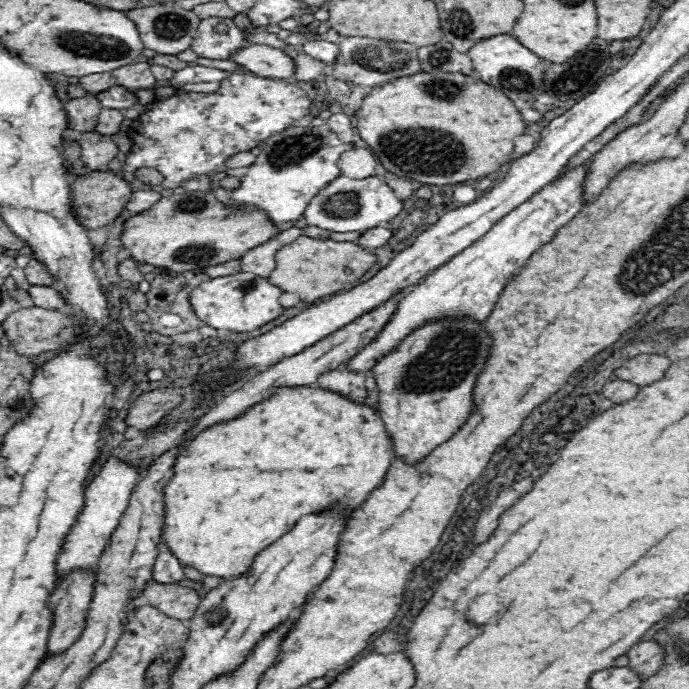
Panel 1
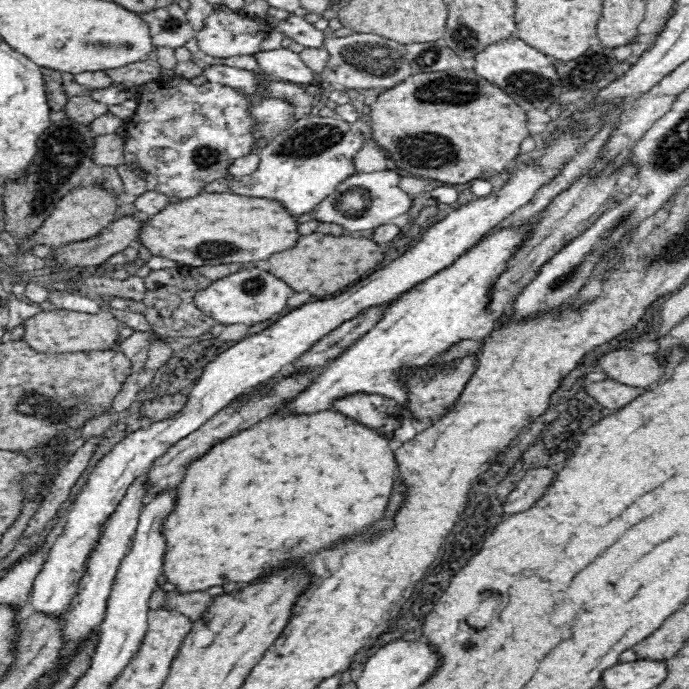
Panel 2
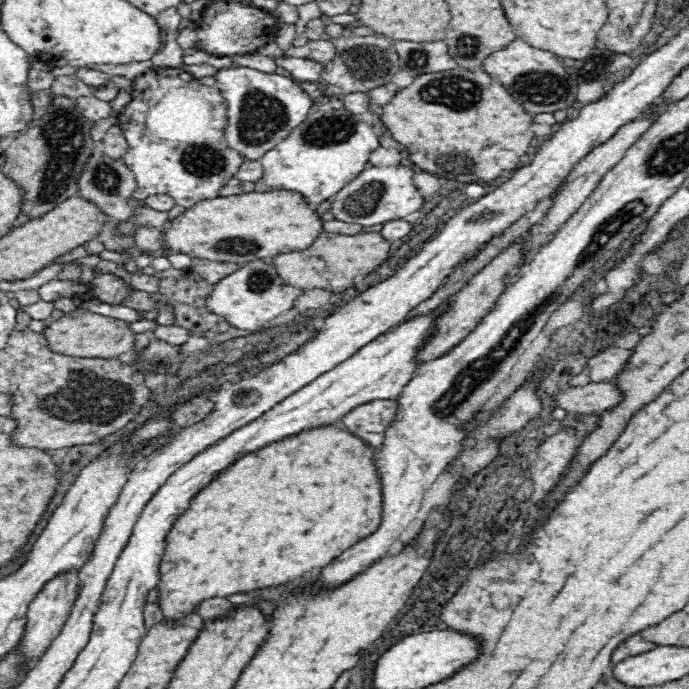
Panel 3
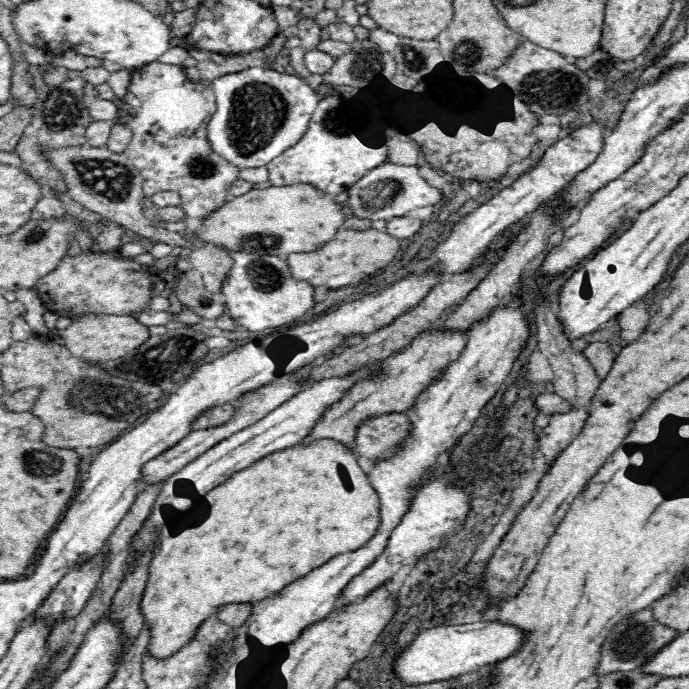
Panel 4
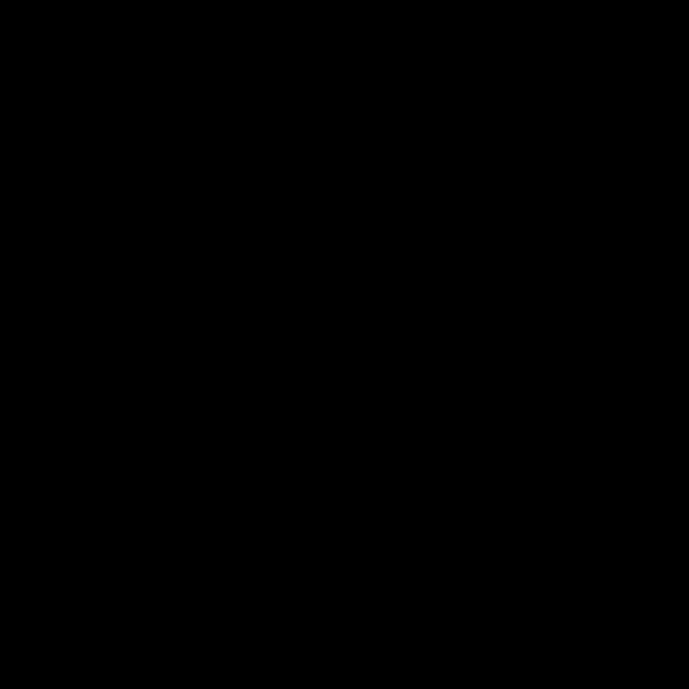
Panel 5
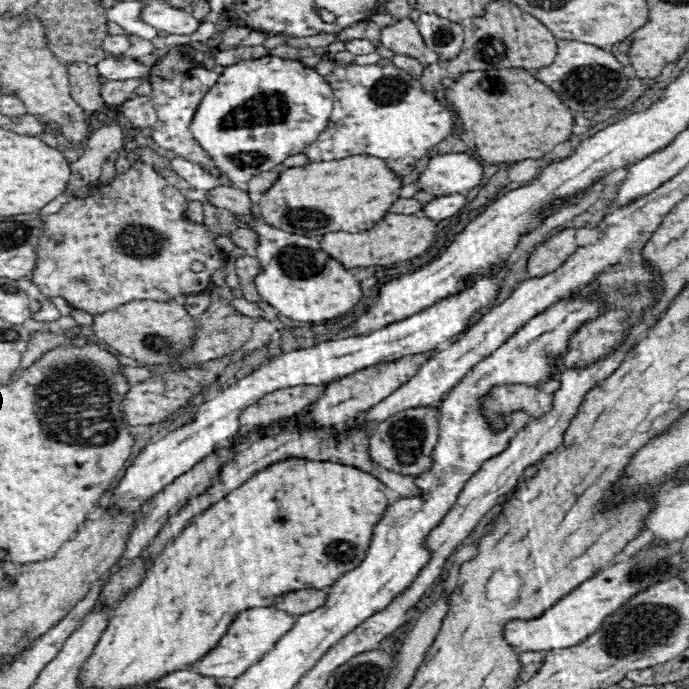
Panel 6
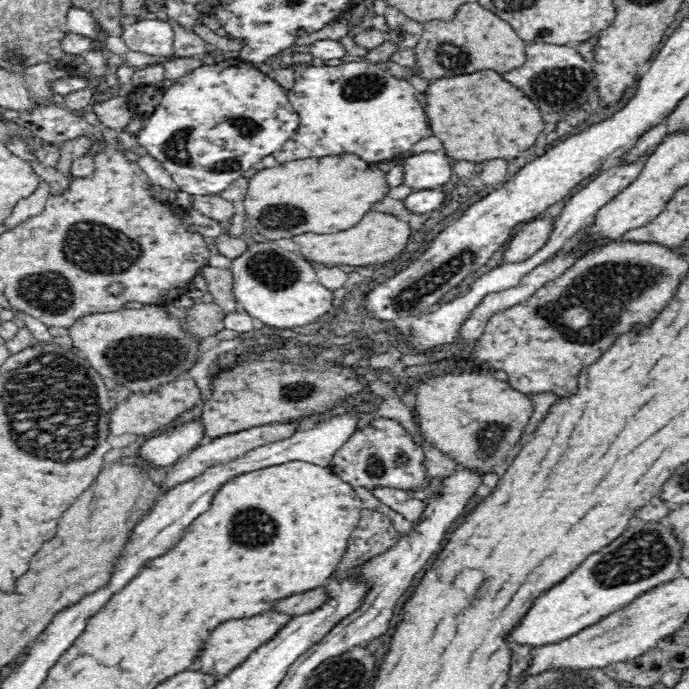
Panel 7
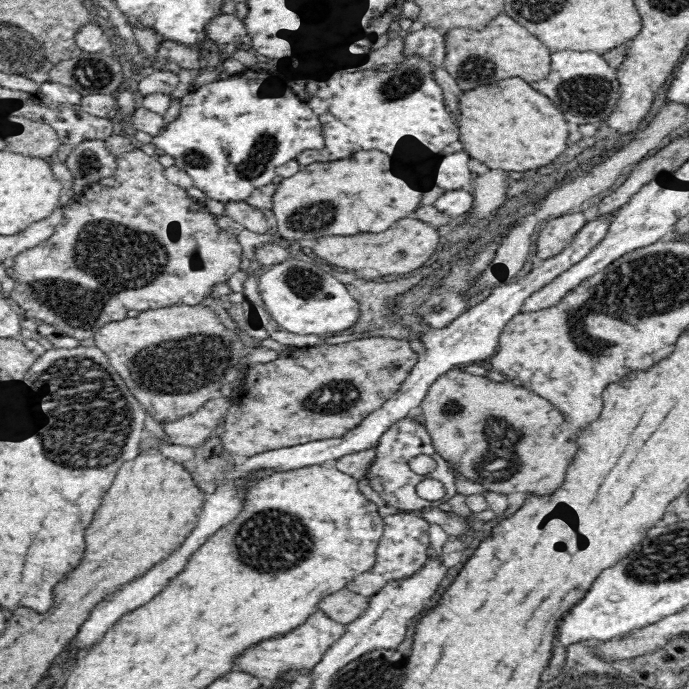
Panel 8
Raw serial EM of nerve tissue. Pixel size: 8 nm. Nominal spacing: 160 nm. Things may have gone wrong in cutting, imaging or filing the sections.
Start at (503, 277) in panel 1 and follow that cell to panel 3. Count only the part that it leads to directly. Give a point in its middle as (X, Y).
(378, 372)

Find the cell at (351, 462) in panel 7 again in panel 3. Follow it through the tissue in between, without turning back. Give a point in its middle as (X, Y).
(369, 422)

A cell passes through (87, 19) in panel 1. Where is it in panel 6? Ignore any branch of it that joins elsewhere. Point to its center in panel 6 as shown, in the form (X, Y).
(165, 19)

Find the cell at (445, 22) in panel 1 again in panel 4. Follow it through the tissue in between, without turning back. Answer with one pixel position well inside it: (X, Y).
(478, 40)

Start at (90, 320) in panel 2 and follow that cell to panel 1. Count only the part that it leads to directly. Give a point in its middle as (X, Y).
(31, 331)

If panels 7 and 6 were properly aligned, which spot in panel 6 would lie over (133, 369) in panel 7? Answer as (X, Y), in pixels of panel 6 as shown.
(166, 361)

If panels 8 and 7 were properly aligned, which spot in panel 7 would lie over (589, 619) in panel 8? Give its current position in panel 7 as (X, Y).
(568, 612)

